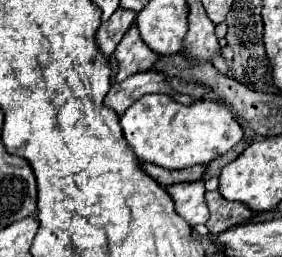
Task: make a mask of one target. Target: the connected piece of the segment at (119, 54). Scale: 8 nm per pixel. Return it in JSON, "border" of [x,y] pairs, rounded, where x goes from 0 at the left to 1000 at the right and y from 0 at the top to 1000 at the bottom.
{"border":[[[482,82],[468,89],[468,105],[447,121],[447,136],[433,144],[433,160],[418,167],[411,198],[404,198],[411,230],[418,230],[418,292],[411,292],[411,323],[440,315],[447,300],[489,284],[489,276],[525,276],[546,261],[560,214],[546,198],[525,191],[525,175],[511,175],[511,160],[489,136],[489,105]]]}

